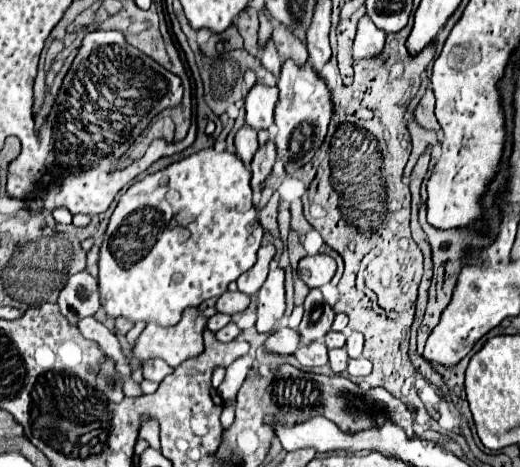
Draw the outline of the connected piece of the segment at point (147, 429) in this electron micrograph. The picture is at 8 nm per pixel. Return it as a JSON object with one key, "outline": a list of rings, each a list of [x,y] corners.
{"outline":[[[149,417],[149,419],[143,419],[141,421],[141,429],[139,429],[139,437],[145,439],[149,443],[149,447],[153,449],[160,449],[160,437],[159,437],[159,423]]]}

